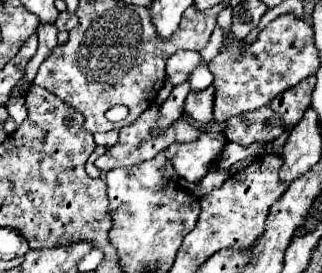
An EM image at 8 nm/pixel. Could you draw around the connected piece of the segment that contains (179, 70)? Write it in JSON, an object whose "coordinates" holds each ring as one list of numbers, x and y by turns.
{"coordinates":[[179,50,171,56,171,60,167,62,167,74,169,74,169,82,185,82,187,76,191,74,191,70,195,70,195,66,199,66,203,60,197,52,193,50]]}

